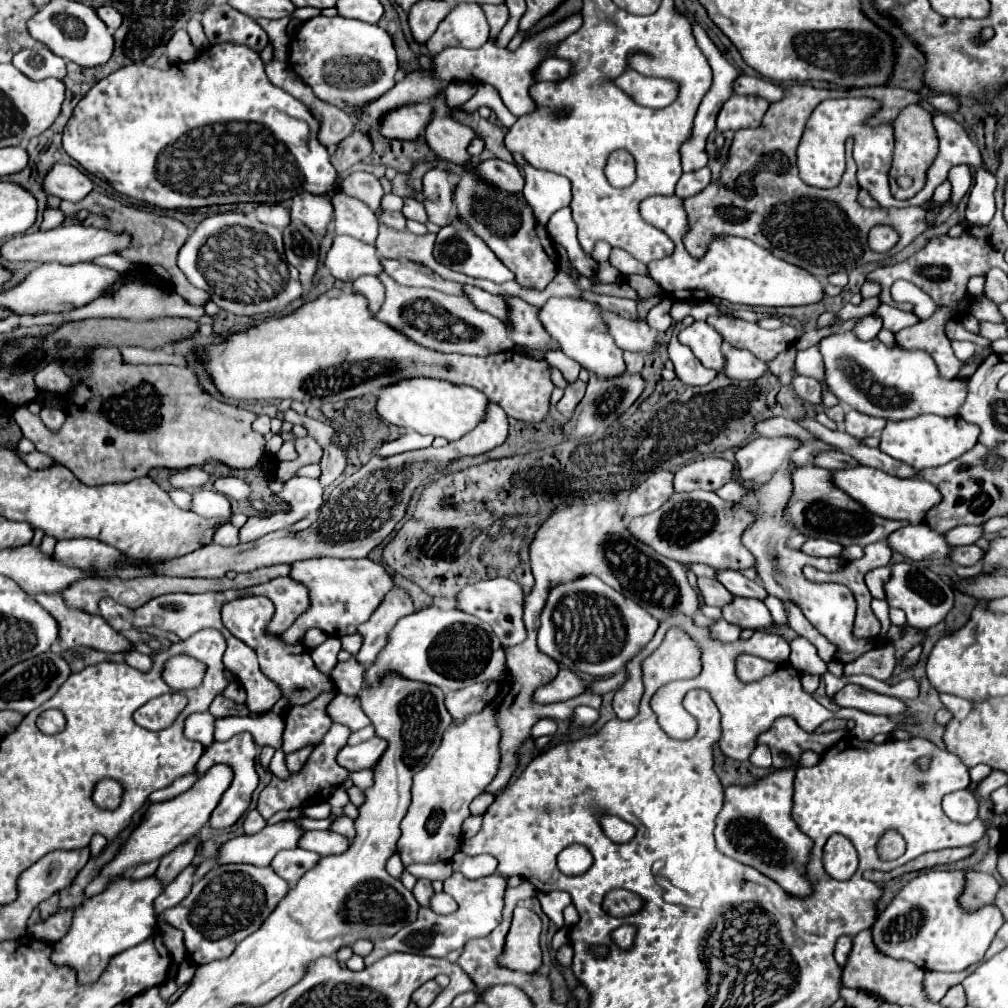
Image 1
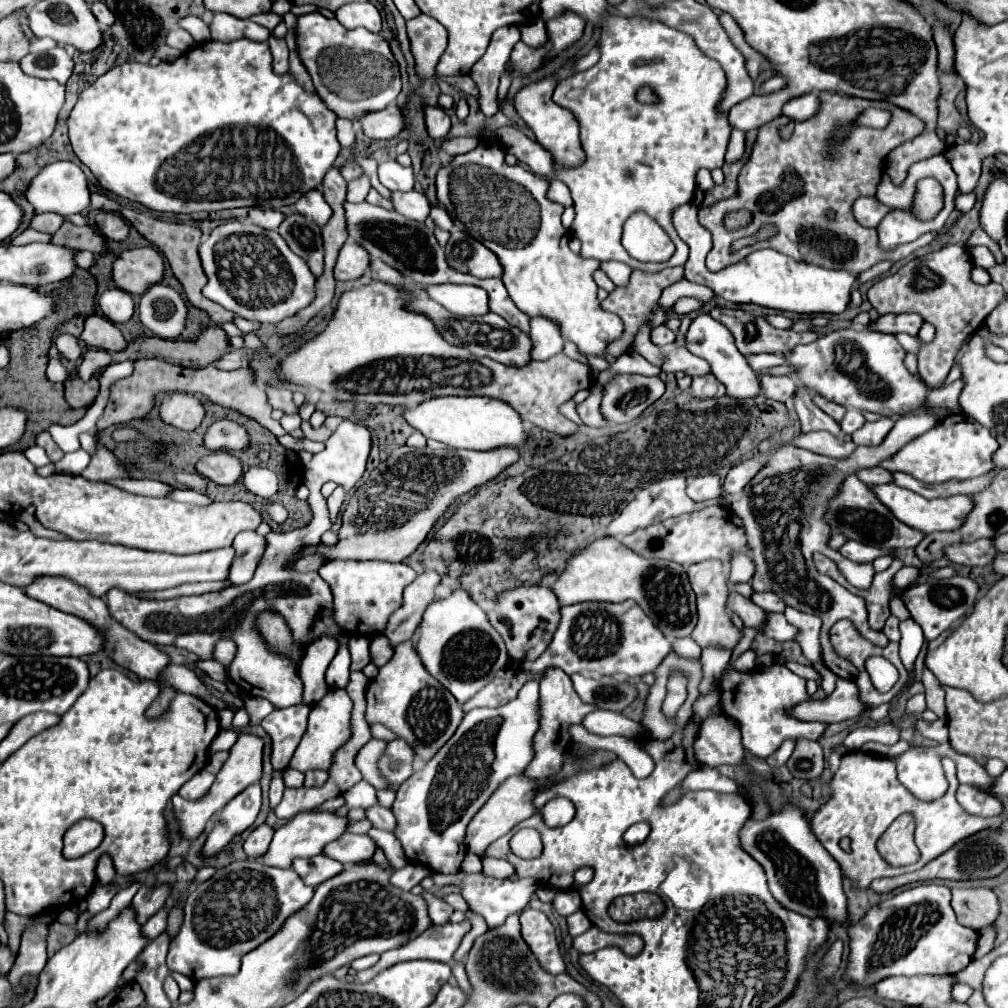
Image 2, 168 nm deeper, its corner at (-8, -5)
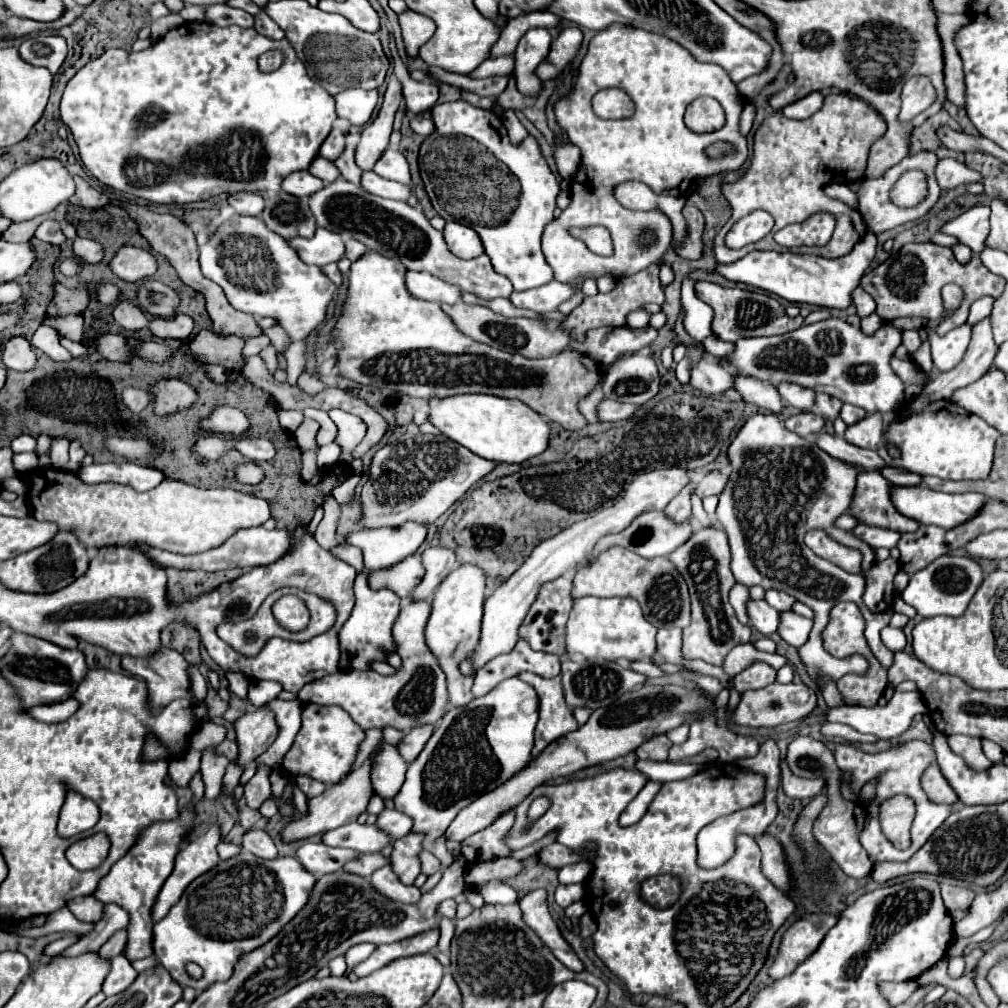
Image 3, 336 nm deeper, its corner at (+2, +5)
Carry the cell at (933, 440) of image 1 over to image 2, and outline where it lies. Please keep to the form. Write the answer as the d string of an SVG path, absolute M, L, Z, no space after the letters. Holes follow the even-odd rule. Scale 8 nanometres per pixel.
M948 414L948 416L940 418L940 422L930 432L908 442L898 454L884 460L880 466L890 470L890 472L906 472L906 474L910 474L916 480L922 480L926 484L942 484L942 482L950 482L950 480L968 480L968 478L978 478L978 476L988 474L994 468L992 454L996 450L998 450L998 442L984 426L976 426L976 420L972 420L970 416Z

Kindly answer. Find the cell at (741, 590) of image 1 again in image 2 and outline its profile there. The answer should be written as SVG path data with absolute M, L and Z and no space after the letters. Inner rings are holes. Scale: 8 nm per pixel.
M754 592L752 602L764 608L766 612L784 612L786 604L774 592Z

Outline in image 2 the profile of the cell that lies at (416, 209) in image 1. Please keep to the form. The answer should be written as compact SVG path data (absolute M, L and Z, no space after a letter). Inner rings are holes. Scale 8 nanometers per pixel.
M418 190L392 192L390 194L390 202L392 202L392 206L394 206L396 212L404 214L410 220L424 222L426 216L430 214L430 204L428 204L424 192L418 192Z

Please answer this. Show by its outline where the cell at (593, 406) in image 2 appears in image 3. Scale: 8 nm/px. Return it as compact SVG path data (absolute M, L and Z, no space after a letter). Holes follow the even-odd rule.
M604 398L598 404L598 420L602 422L620 422L620 420L628 420L634 416L634 410L638 406L626 406L626 404L618 404L614 400Z

